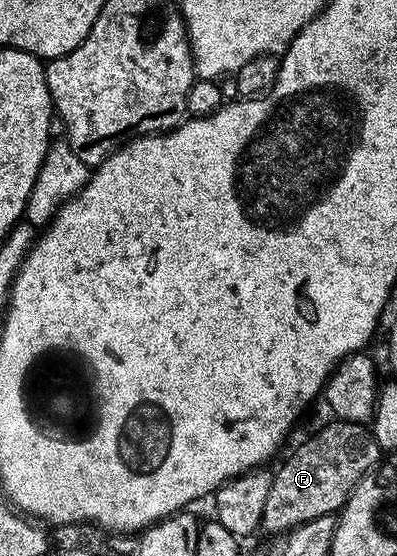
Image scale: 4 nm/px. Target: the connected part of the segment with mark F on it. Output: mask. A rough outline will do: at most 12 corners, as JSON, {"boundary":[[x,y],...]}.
{"boundary":[[331,420],[271,475],[262,533],[342,511],[381,461],[366,425]]}

